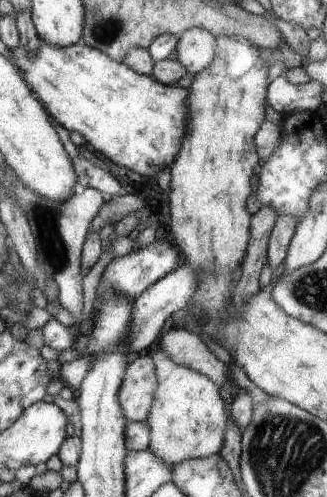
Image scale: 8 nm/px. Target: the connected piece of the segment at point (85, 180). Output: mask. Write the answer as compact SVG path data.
M48 111L49 119L51 119L51 125L55 127L55 131L63 143L63 147L66 147L69 157L74 163L73 169L75 169L75 175L77 175L77 181L79 181L80 189L95 188L104 193L104 198L108 202L113 197L127 195L125 187L121 186L117 179L113 178L109 172L105 172L101 167L97 167L93 161L85 159L81 155L79 148L71 142L69 138L69 130L65 127L61 127L54 117L51 117L50 111Z

